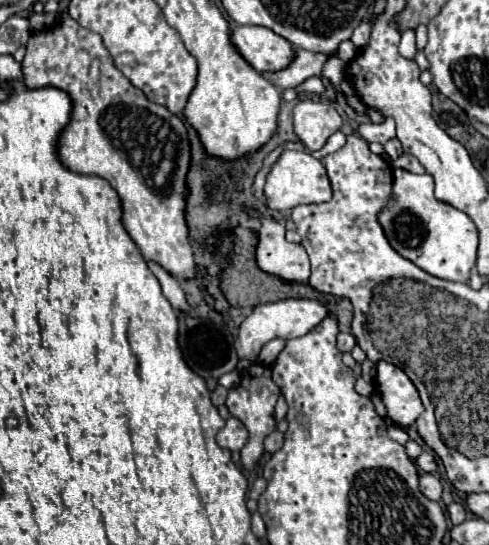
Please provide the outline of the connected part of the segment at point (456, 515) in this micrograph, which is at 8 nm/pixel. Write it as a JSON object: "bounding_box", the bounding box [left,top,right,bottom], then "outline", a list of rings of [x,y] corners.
{"bounding_box":[448,503,466,525],"outline":[[[452,503],[452,505],[448,507],[448,515],[450,515],[452,525],[460,525],[460,523],[466,519],[466,509],[464,509],[462,505],[458,505],[458,503]]]}

